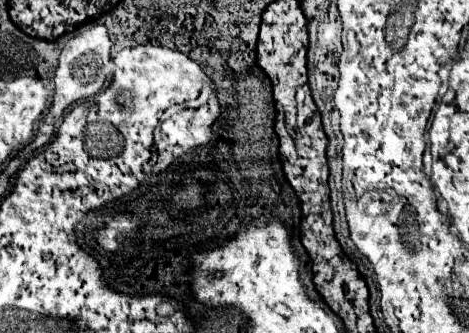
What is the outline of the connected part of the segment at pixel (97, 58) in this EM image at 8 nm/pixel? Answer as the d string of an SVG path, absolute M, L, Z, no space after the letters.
M95 25L93 29L85 31L83 35L77 35L73 39L69 39L59 55L59 65L55 69L55 95L53 95L53 105L49 109L47 115L47 123L55 121L61 117L61 113L77 103L79 99L89 99L95 93L99 93L99 89L103 87L107 75L113 73L113 61L111 61L111 41L107 35L107 29L103 25Z

